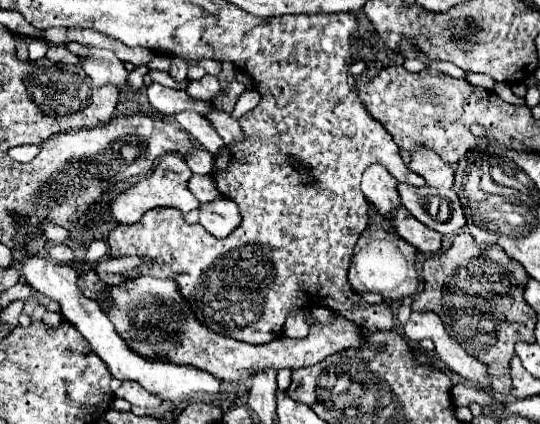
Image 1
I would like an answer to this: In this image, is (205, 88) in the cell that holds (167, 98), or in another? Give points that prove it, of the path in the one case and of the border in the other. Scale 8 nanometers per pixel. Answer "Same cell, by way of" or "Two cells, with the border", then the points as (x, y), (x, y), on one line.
Two cells, with the border (186, 90), (186, 93), (188, 93), (188, 95), (191, 95), (195, 100), (207, 101), (212, 103)

